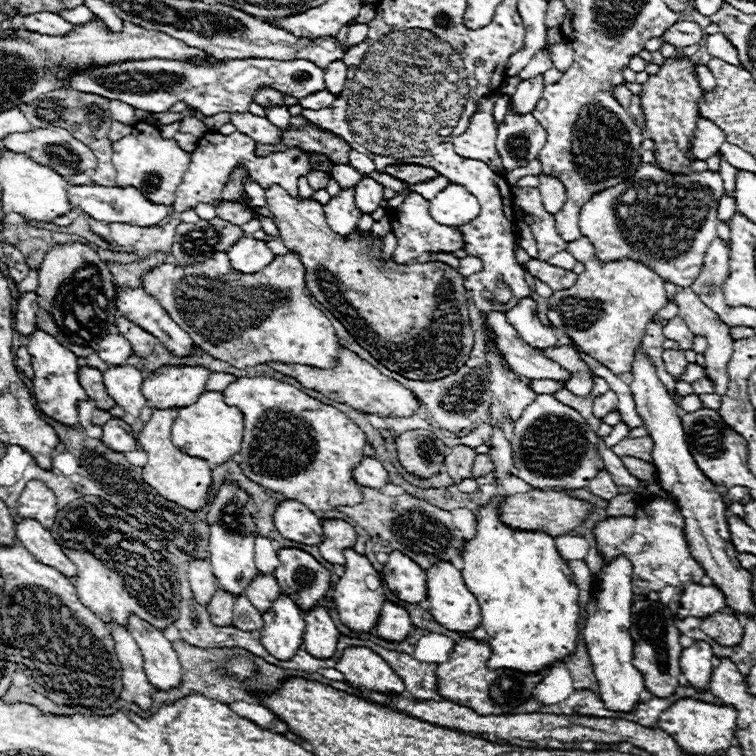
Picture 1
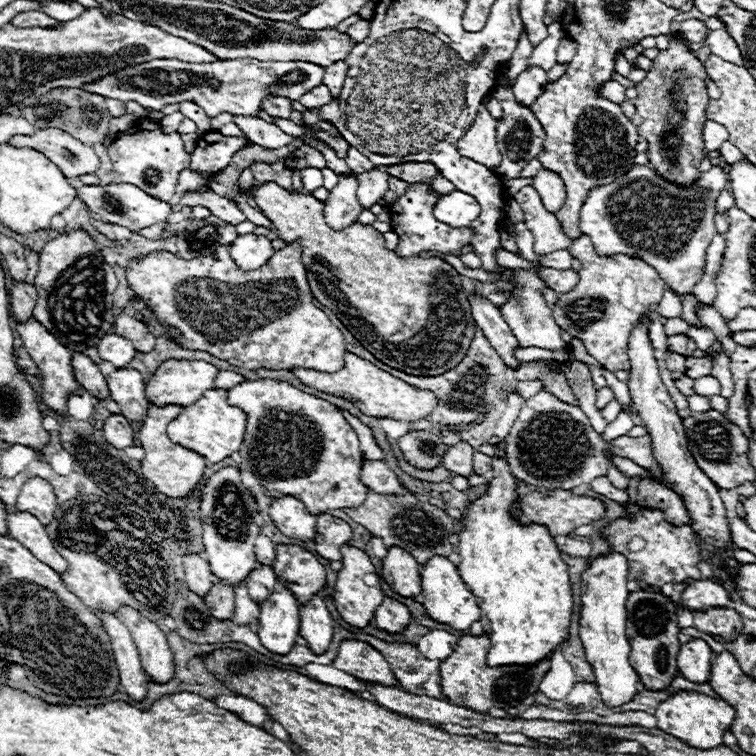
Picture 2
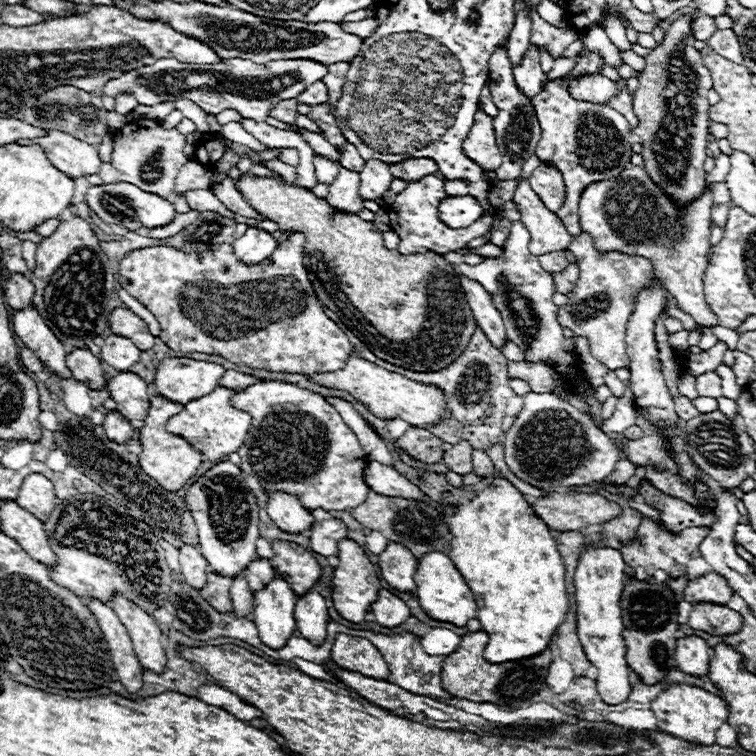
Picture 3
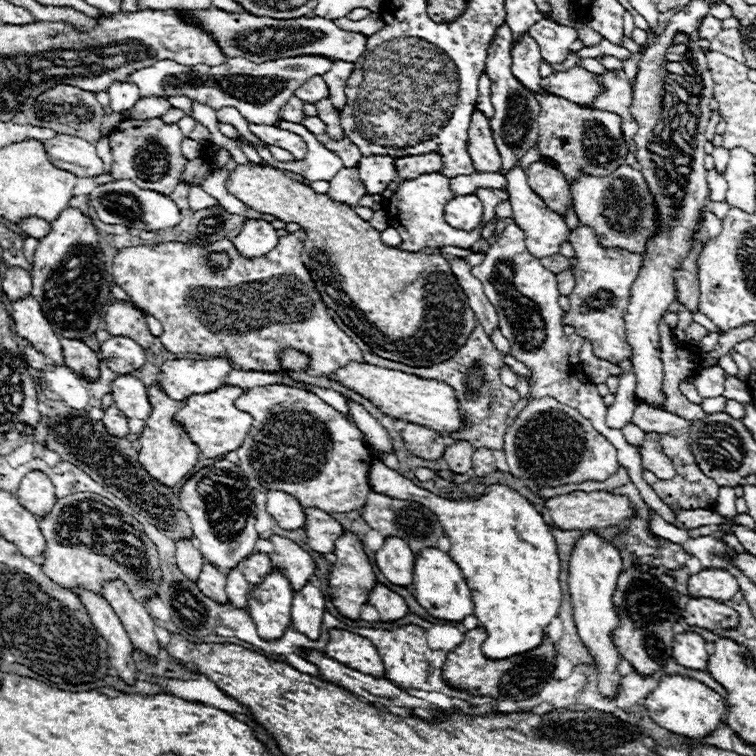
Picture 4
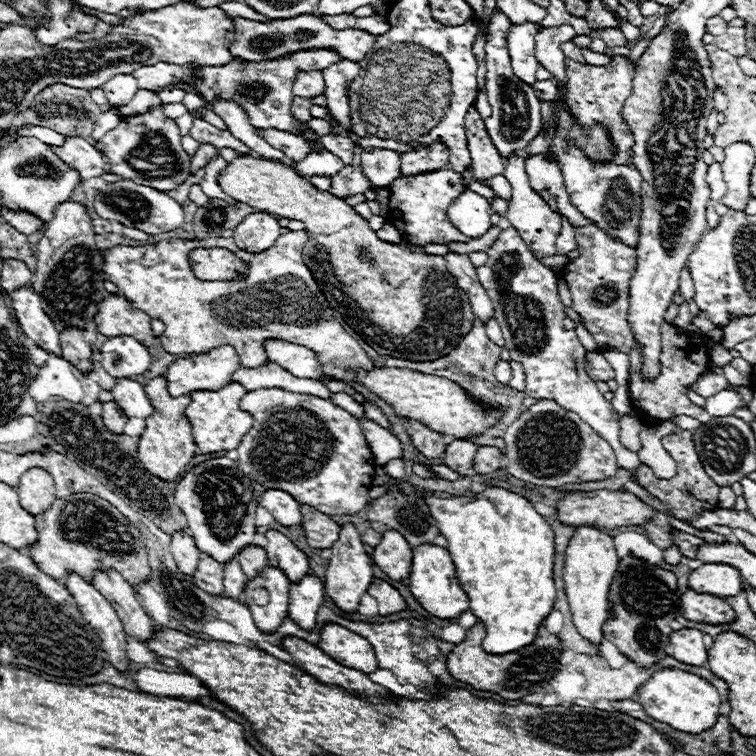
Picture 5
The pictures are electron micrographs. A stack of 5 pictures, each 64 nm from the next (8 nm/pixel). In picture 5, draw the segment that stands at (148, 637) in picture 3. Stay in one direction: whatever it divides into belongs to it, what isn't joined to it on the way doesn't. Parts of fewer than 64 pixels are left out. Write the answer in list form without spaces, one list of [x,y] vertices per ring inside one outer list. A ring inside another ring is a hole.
[[[96,570],[92,576],[92,584],[102,592],[102,596],[106,596],[106,600],[110,600],[128,636],[142,642],[146,640],[146,636],[152,634],[154,628],[152,618],[144,612],[144,608],[136,600],[132,586],[116,570]]]

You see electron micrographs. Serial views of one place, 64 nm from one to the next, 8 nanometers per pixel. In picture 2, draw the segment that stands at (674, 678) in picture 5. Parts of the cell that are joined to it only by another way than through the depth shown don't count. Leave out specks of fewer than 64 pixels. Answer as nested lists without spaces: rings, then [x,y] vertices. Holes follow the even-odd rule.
[[[678,690],[674,692],[674,696],[668,696],[664,702],[656,706],[656,718],[658,728],[662,732],[688,742],[694,748],[710,750],[722,746],[722,734],[730,728],[734,720],[734,708],[720,698],[710,698],[706,694],[698,694],[692,690]]]

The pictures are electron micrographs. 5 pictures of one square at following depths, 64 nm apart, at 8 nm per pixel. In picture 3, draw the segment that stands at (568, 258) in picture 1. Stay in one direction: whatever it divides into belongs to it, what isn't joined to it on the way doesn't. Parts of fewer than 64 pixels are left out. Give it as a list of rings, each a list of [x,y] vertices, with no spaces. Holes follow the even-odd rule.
[[[560,250],[560,252],[552,252],[552,254],[540,256],[540,264],[542,264],[542,268],[546,268],[548,272],[562,272],[570,262],[566,260],[564,252]]]

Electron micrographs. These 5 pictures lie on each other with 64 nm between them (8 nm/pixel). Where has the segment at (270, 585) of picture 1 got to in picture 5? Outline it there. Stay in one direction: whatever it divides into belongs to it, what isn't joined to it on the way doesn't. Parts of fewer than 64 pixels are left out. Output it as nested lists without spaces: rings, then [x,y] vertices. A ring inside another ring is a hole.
[[[246,546],[240,550],[240,554],[236,556],[236,560],[242,566],[242,572],[250,578],[254,576],[254,572],[258,572],[258,568],[262,568],[262,564],[268,564],[266,552],[262,546]]]

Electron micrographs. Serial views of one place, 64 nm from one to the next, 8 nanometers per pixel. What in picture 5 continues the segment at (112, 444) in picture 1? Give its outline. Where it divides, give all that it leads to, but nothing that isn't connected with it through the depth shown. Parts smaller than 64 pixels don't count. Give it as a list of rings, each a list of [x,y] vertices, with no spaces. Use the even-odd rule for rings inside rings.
[[[104,402],[104,404],[102,404],[102,420],[104,420],[106,428],[110,428],[110,432],[122,434],[124,424],[126,424],[128,418],[126,418],[124,412],[118,408],[118,404],[114,404],[114,402]]]

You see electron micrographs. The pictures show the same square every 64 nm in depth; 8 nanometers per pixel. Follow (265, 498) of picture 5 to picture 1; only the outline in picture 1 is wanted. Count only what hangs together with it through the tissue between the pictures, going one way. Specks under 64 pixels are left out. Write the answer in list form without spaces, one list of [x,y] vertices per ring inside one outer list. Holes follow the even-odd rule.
[[[282,500],[274,510],[274,524],[276,530],[294,542],[316,546],[322,536],[320,518],[312,514],[304,504],[296,500]]]

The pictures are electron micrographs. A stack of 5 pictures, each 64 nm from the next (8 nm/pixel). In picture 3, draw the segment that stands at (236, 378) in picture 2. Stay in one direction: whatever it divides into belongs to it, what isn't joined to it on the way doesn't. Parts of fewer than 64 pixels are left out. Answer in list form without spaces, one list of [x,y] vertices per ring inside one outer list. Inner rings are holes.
[[[226,370],[226,374],[222,376],[220,384],[226,386],[226,388],[246,388],[250,384],[256,384],[260,382],[260,378],[256,376],[250,376],[250,374],[242,374],[242,372],[236,372],[236,370]]]

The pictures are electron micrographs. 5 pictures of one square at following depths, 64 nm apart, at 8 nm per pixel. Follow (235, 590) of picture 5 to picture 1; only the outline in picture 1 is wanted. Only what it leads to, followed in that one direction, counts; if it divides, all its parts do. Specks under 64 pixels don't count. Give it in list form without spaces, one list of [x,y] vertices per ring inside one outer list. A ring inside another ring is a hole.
[[[238,594],[236,596],[236,604],[234,604],[234,626],[238,628],[246,628],[248,632],[260,630],[262,628],[262,616],[260,612],[250,604],[250,600],[246,598],[246,594]]]

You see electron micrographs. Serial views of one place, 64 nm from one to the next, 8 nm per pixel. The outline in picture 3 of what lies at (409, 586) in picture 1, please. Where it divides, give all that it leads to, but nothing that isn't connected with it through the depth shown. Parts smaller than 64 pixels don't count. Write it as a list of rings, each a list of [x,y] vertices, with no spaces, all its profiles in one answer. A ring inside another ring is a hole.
[[[388,542],[386,550],[378,556],[378,568],[382,578],[400,592],[414,592],[414,570],[418,566],[416,556],[400,542]]]

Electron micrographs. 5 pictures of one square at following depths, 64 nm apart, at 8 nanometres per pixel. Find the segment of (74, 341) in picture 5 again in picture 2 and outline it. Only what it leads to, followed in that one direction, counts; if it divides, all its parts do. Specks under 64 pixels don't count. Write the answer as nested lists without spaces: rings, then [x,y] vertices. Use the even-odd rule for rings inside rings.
[[[74,352],[72,354],[72,368],[74,368],[74,378],[96,398],[108,398],[108,386],[106,378],[102,376],[100,368],[96,362],[92,362],[86,354]]]

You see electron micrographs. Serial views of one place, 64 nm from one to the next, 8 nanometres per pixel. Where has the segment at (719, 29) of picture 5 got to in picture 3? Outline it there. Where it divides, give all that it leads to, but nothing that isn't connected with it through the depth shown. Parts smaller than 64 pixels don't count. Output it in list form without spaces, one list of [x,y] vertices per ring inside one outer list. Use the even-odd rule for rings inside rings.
[[[706,14],[698,16],[698,20],[694,20],[692,28],[694,28],[696,40],[708,40],[718,30],[716,24],[714,24],[714,18],[712,16],[706,16]]]

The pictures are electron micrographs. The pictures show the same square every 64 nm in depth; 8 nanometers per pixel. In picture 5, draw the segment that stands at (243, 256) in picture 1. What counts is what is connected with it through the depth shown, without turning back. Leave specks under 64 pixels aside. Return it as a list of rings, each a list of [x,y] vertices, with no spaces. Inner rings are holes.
[[[254,210],[250,212],[236,228],[234,228],[234,240],[238,248],[246,252],[262,252],[274,244],[280,236],[280,224],[278,220],[268,214]]]

